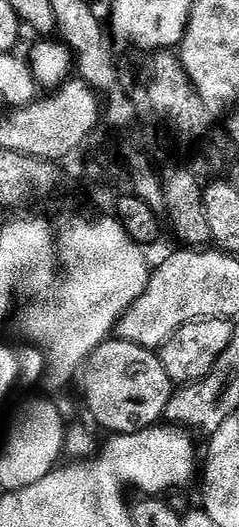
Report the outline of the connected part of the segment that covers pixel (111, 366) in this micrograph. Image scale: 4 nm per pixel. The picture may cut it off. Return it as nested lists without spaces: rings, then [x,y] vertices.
[[[122,340],[105,341],[95,349],[95,354],[85,367],[82,382],[83,390],[87,393],[87,406],[91,409],[92,416],[105,429],[111,430],[107,432],[112,435],[136,434],[139,430],[150,430],[152,426],[162,423],[163,413],[173,393],[173,383],[165,372],[162,357],[154,350],[147,350],[144,346]]]

